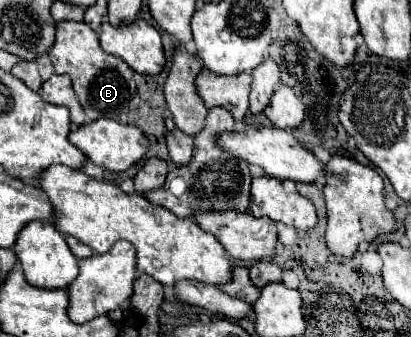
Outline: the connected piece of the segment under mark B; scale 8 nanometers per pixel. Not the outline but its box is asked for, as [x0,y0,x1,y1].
[49,22,137,120]

